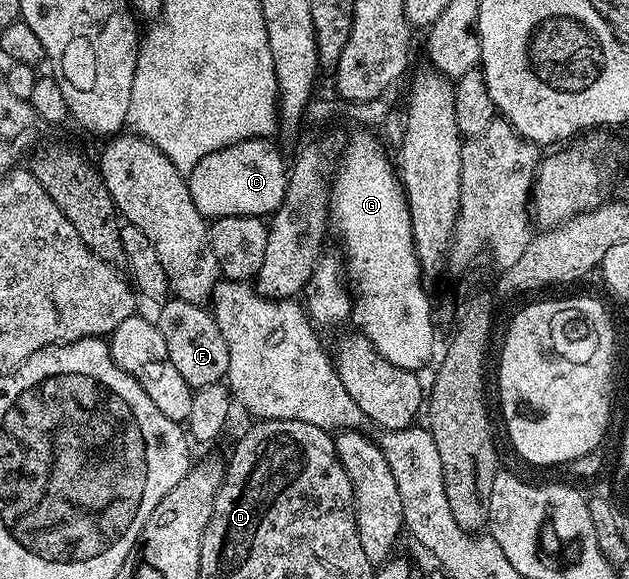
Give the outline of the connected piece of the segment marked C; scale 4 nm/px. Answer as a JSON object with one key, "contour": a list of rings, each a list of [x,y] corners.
{"contour":[[[271,138],[247,139],[241,143],[230,145],[226,149],[218,149],[218,153],[210,153],[202,159],[190,172],[187,172],[190,197],[194,197],[194,205],[198,205],[198,213],[211,221],[222,217],[234,217],[235,215],[271,216],[282,205],[282,199],[286,197],[288,185],[289,164],[284,155],[272,144]]]}

